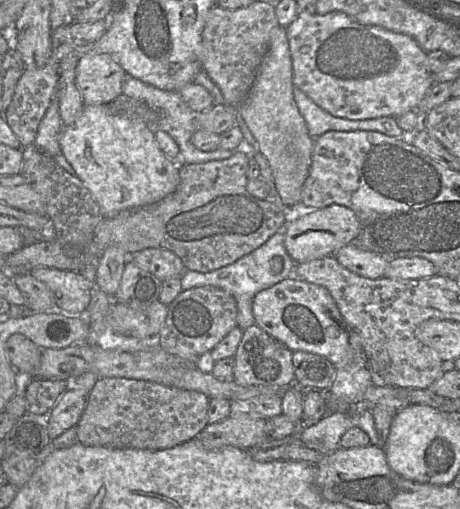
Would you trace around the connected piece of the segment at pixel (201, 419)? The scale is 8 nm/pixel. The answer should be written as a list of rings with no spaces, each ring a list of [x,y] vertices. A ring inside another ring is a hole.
[[[99,378],[77,424],[78,443],[112,449],[170,449],[196,438],[209,424],[209,400],[201,392],[150,381]]]

